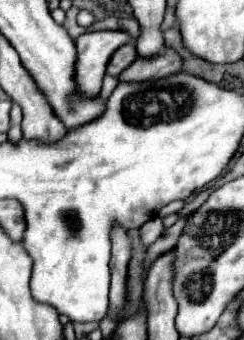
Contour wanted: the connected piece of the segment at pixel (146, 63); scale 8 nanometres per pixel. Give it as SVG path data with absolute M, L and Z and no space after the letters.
M164 46L164 52L152 58L136 58L130 68L126 68L120 76L122 82L144 82L144 80L158 80L162 76L170 76L182 68L180 56L170 48Z

